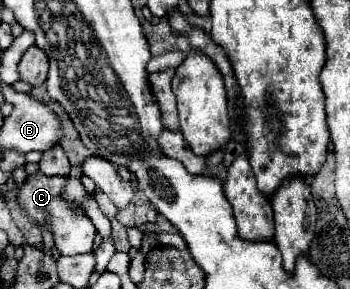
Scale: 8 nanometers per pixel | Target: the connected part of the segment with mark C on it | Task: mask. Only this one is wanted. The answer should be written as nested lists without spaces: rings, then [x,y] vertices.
[[[42,171],[28,175],[26,181],[16,189],[16,203],[18,207],[32,219],[38,227],[46,225],[52,231],[56,249],[62,255],[78,255],[78,253],[90,253],[92,251],[92,241],[96,237],[96,227],[94,223],[78,209],[74,207],[74,201],[64,199],[64,189],[66,189],[68,179],[54,175],[48,177]]]

